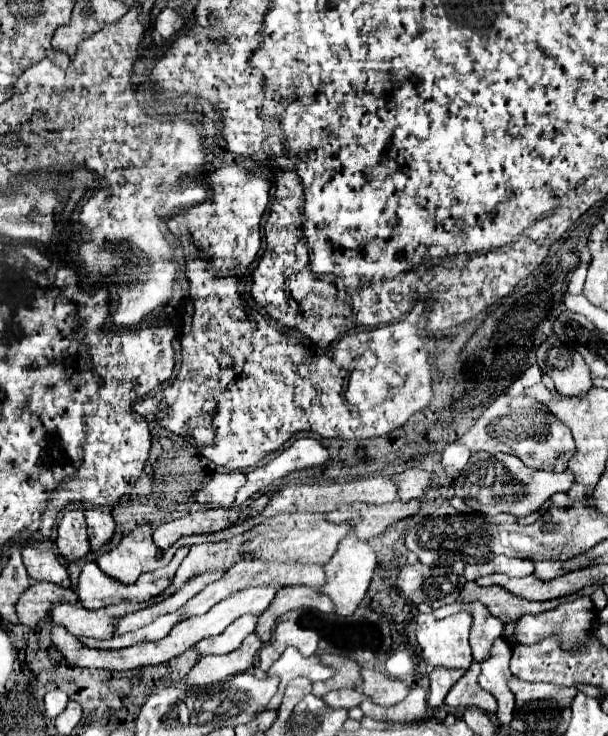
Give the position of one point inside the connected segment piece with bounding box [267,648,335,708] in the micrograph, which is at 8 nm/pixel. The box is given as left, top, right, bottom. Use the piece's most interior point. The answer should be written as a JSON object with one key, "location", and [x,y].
{"location":[292,663]}

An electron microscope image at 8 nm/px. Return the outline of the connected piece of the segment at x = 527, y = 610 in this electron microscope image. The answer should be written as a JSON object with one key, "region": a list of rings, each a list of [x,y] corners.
{"region":[[[467,582],[465,588],[461,590],[461,600],[463,602],[483,602],[489,612],[497,618],[501,618],[505,624],[507,622],[517,622],[521,616],[525,614],[537,614],[543,610],[549,610],[553,606],[553,602],[531,602],[519,596],[511,596],[509,592],[505,592],[505,588],[499,586],[477,586],[475,582]]]}

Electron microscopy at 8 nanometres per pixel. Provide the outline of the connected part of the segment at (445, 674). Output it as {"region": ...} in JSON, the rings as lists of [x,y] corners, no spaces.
{"region":[[[435,668],[429,674],[431,680],[431,692],[429,692],[429,706],[437,708],[443,704],[447,692],[453,688],[453,684],[463,676],[465,670],[461,668]]]}

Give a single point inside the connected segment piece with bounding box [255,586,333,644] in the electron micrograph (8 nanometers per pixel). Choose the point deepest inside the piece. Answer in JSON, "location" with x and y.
{"location":[286,599]}

